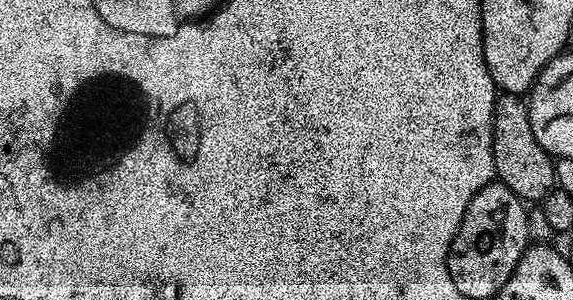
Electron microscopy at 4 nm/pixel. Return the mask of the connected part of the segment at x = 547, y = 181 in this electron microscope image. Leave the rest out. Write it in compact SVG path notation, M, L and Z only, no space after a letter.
M498 93L497 103L493 105L493 159L495 160L495 178L496 181L503 183L507 188L511 188L511 192L515 192L517 197L529 204L537 204L549 197L555 190L555 162L549 153L539 146L539 141L535 140L535 135L531 132L530 117L526 106L526 99L516 94Z

